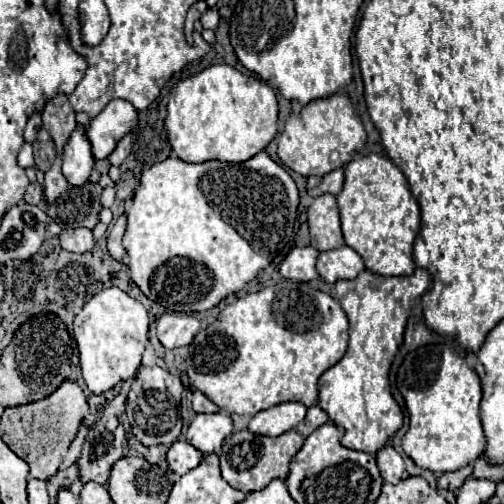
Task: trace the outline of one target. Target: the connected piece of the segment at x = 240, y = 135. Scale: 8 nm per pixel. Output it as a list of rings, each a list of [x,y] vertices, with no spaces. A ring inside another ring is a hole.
[[[211,65],[175,87],[167,105],[165,129],[179,159],[203,163],[211,159],[243,163],[261,153],[277,135],[277,97],[259,77],[245,75],[231,65]]]

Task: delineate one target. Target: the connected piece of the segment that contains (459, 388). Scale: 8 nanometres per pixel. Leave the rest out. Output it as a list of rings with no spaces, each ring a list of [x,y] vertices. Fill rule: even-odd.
[[[427,345],[409,353],[399,367],[397,373],[399,391],[405,397],[409,409],[409,431],[405,433],[401,445],[403,451],[413,459],[413,463],[421,469],[429,469],[433,473],[457,471],[469,463],[473,463],[485,451],[485,435],[479,419],[479,401],[481,401],[481,381],[473,369],[467,367],[465,359],[453,353],[447,345]]]

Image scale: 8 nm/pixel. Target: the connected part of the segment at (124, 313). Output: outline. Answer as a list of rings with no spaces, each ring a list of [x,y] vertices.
[[[119,287],[103,289],[93,295],[75,317],[73,335],[79,345],[79,365],[91,393],[99,395],[117,383],[135,375],[147,345],[149,315],[147,309]]]

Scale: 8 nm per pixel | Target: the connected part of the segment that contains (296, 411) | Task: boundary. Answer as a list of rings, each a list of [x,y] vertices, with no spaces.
[[[287,401],[273,405],[265,411],[259,411],[251,421],[249,421],[249,431],[257,435],[269,435],[277,437],[289,429],[293,429],[297,423],[303,421],[307,407],[297,401]]]

